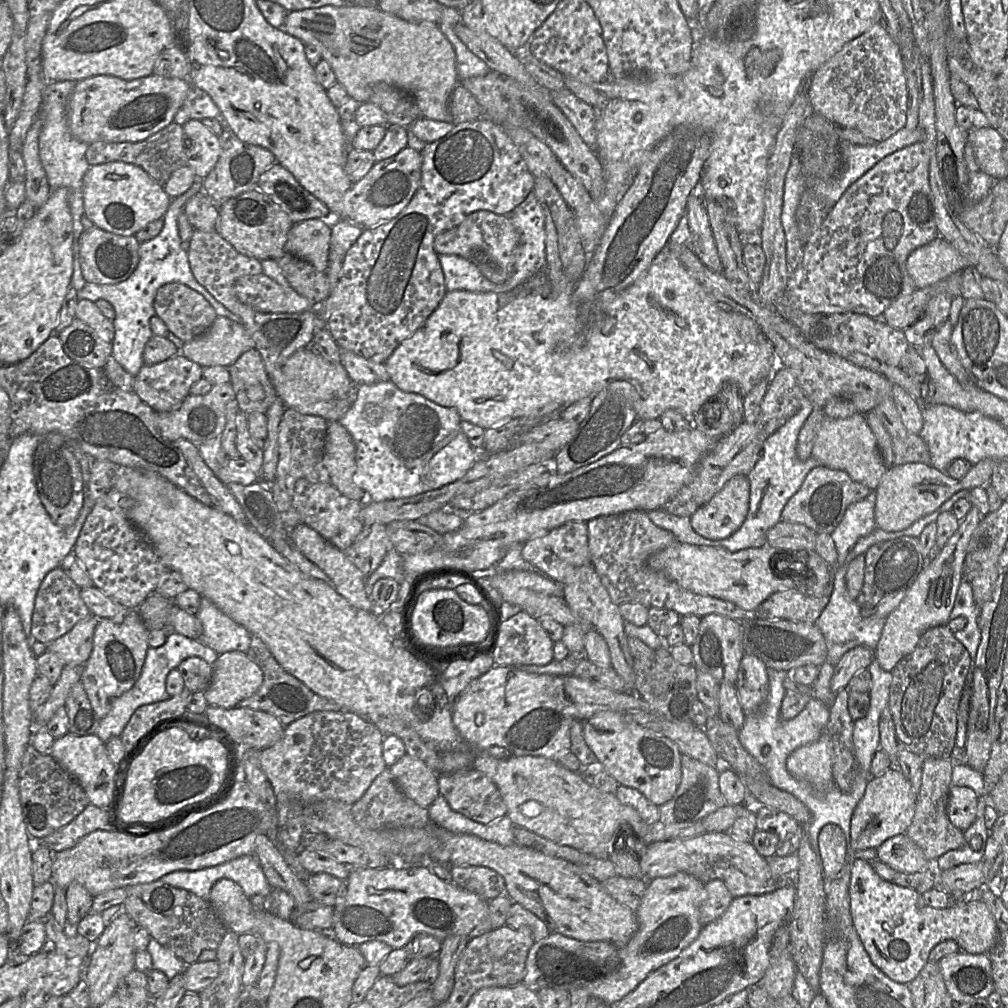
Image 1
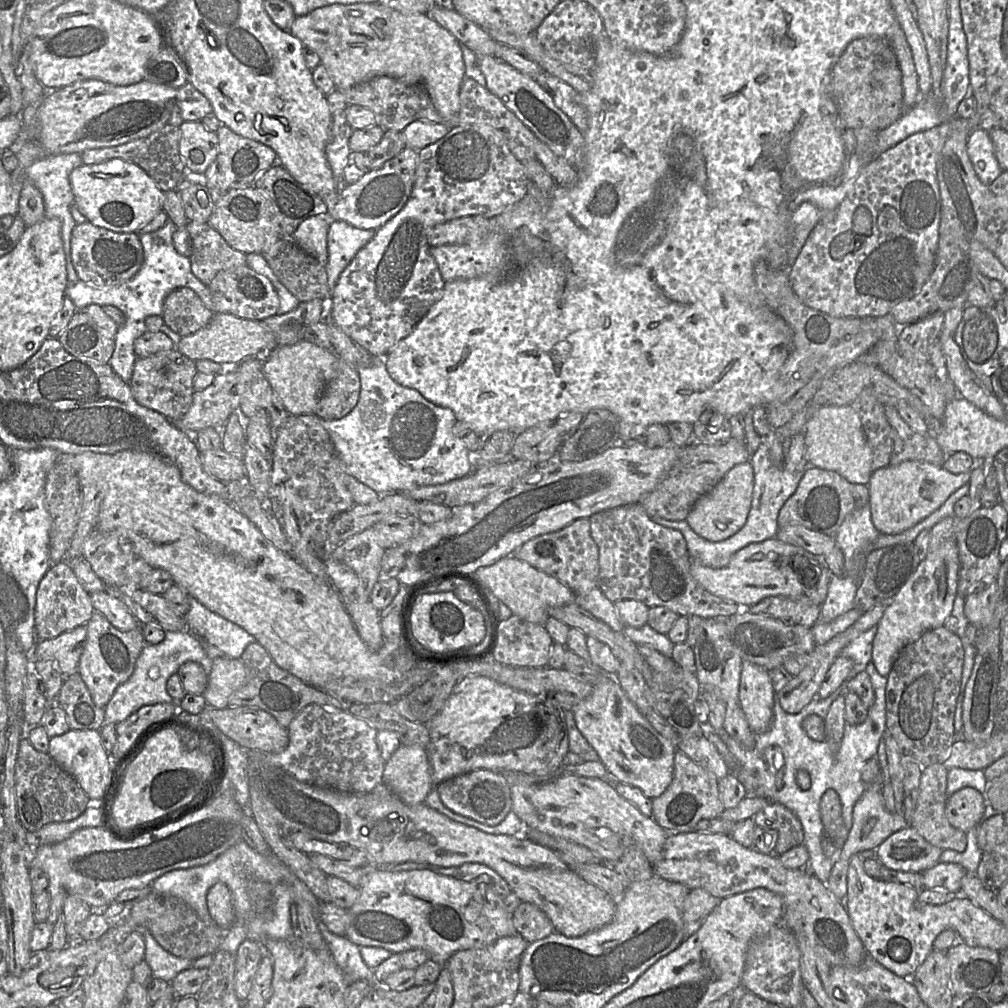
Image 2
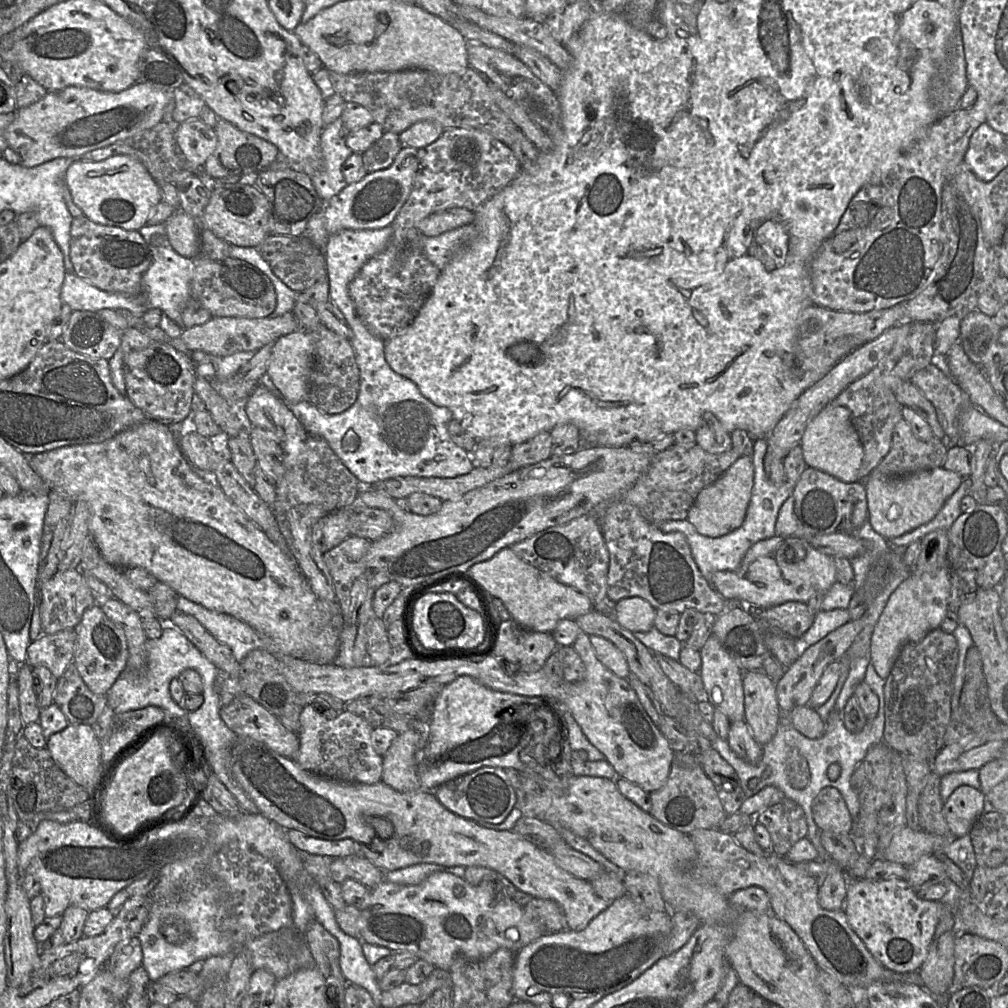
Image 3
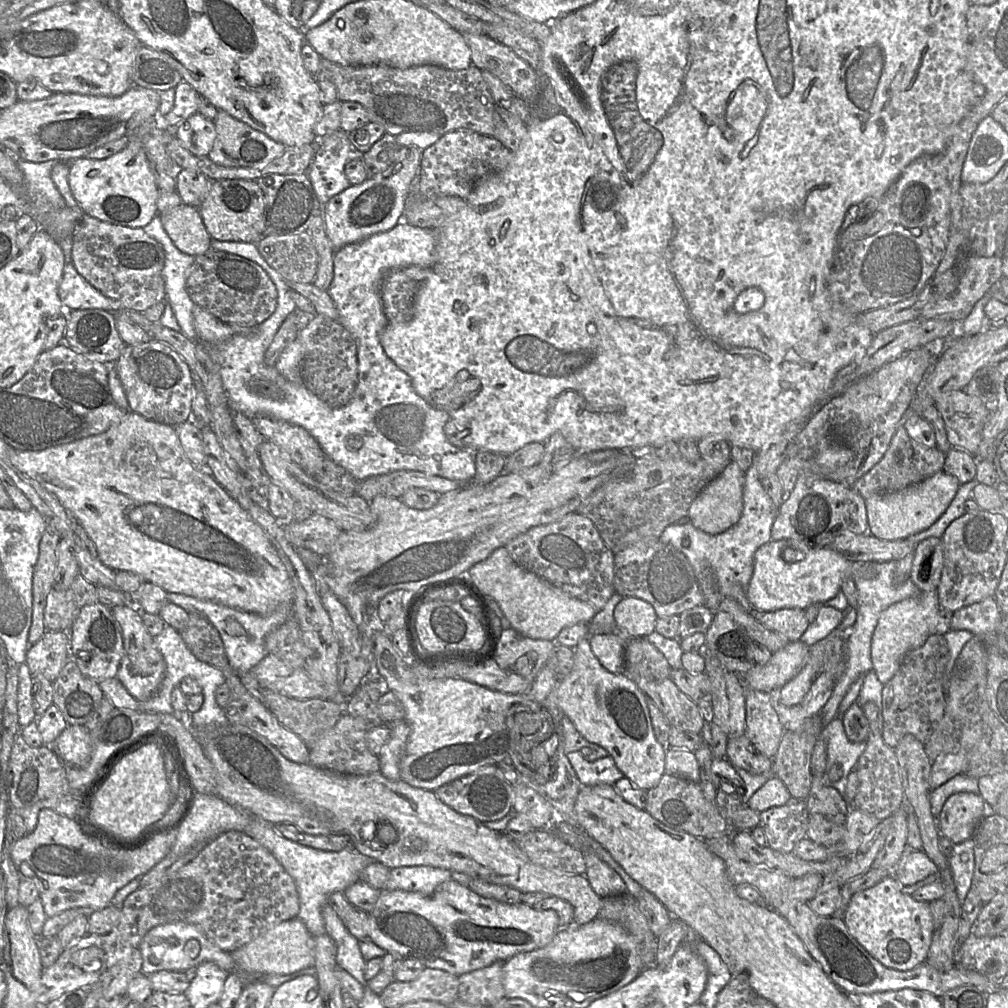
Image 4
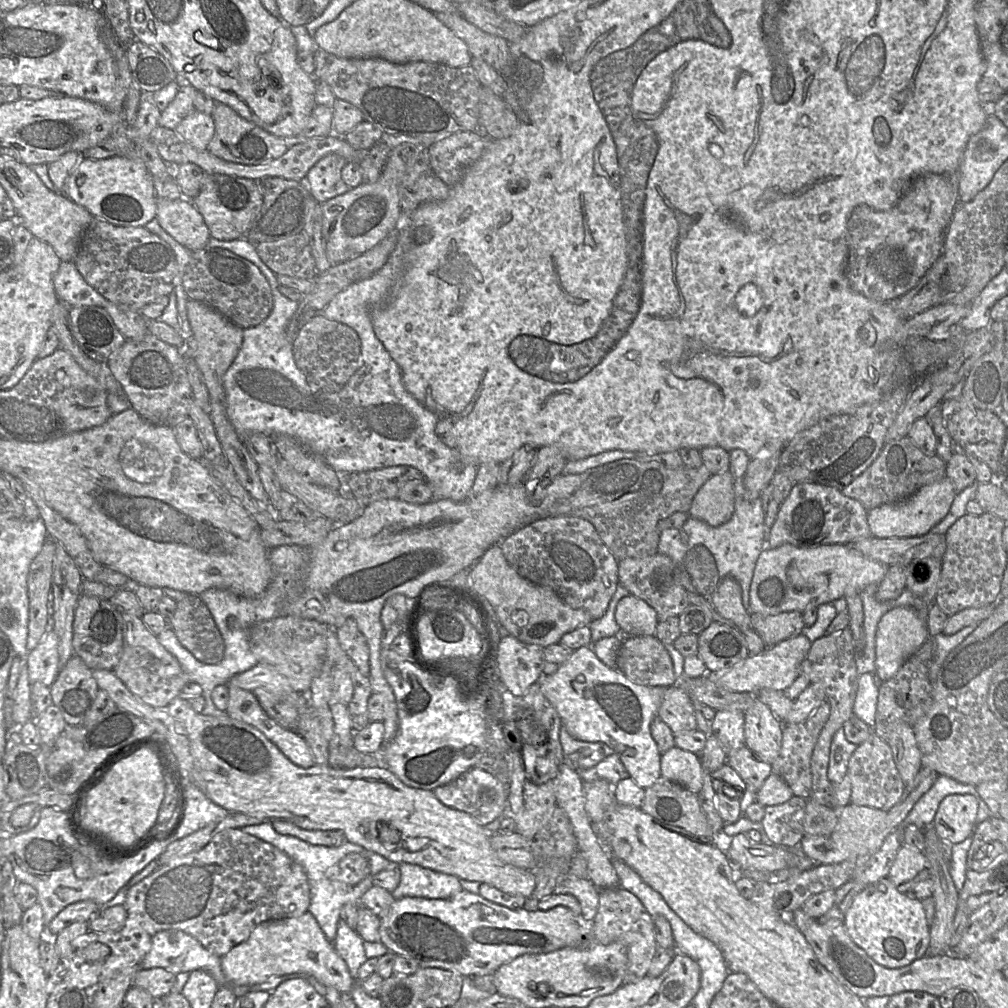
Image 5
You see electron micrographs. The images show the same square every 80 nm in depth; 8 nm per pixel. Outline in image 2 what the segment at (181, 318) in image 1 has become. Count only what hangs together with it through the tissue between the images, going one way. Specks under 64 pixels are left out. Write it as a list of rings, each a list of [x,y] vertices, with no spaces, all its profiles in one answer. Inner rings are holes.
[[[187,287],[171,291],[165,297],[162,309],[164,323],[181,337],[200,330],[214,316],[197,293]]]

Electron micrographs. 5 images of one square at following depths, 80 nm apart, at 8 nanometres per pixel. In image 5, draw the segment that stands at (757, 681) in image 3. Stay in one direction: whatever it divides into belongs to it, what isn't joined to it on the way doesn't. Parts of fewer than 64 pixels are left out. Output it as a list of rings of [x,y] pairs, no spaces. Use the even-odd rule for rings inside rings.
[[[757,696],[754,703],[744,714],[745,745],[760,760],[772,764],[779,756],[782,747],[784,724],[776,717],[771,709]]]

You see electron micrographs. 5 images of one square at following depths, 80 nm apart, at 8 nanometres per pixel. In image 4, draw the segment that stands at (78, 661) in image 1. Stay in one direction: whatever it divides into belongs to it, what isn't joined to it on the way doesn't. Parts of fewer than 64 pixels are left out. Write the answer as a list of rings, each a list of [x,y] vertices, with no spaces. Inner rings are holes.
[[[47,630],[28,648],[25,663],[31,674],[42,674],[53,683],[69,659],[69,633]]]

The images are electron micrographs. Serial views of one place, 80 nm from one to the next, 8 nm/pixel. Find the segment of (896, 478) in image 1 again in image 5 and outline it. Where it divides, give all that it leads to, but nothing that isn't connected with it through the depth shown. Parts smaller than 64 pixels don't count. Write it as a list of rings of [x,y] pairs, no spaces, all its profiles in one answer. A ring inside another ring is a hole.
[[[944,477],[937,482],[923,486],[902,501],[870,509],[867,512],[867,519],[871,535],[878,538],[907,538],[925,535],[947,515],[955,495],[952,482]]]

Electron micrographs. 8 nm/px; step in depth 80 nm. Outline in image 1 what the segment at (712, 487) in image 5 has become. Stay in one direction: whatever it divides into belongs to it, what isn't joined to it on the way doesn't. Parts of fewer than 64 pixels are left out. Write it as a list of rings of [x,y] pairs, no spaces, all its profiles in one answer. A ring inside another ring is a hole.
[[[736,475],[709,502],[693,513],[690,517],[691,525],[704,538],[726,539],[744,523],[749,504],[749,478],[747,475]]]

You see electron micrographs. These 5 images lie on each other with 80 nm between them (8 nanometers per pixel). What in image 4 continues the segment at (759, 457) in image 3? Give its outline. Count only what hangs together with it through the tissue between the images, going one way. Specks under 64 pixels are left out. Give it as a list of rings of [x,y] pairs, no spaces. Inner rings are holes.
[[[755,453],[751,466],[745,471],[743,511],[736,524],[722,533],[713,535],[696,528],[690,521],[682,521],[682,523],[668,525],[660,536],[662,542],[680,550],[691,566],[696,567],[696,563],[708,561],[714,573],[712,584],[714,593],[719,592],[723,597],[735,599],[749,613],[753,607],[747,598],[747,587],[753,575],[755,552],[772,540],[771,530],[780,507],[771,499],[762,485],[757,470],[757,455],[758,453]],[[684,537],[690,540],[687,547],[683,546]]]

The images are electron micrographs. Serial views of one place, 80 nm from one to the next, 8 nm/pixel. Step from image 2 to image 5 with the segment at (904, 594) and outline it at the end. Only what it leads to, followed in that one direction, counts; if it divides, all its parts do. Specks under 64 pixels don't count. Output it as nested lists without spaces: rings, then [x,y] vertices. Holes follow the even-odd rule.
[[[897,607],[889,610],[880,619],[875,638],[875,676],[878,681],[886,682],[896,675],[898,670],[930,638],[923,614],[912,608]]]

